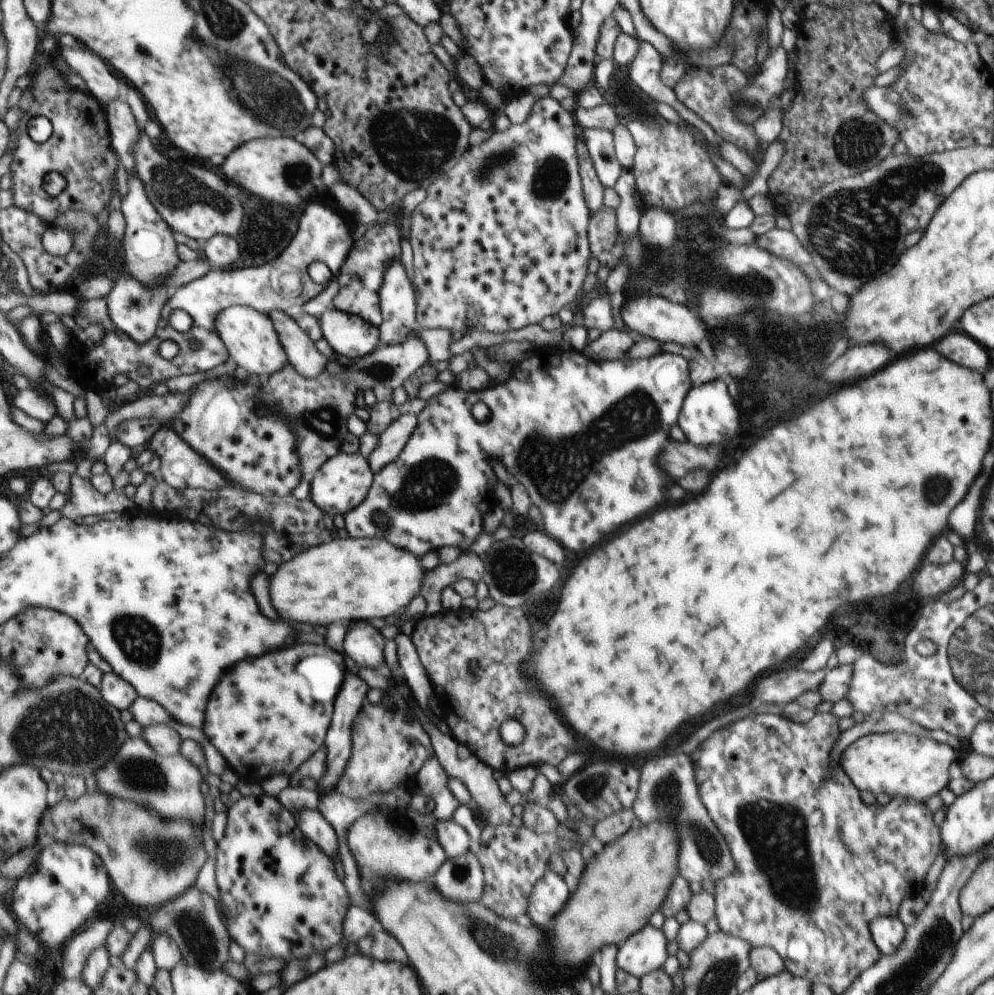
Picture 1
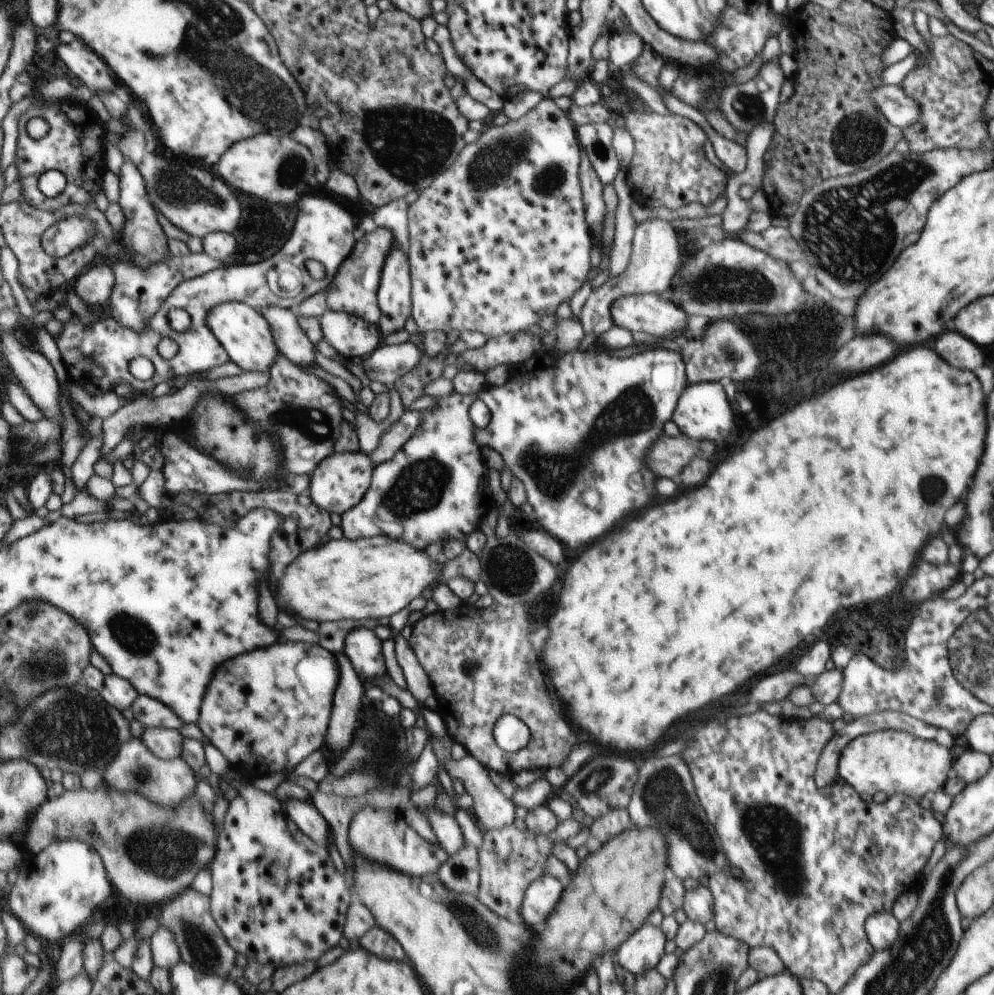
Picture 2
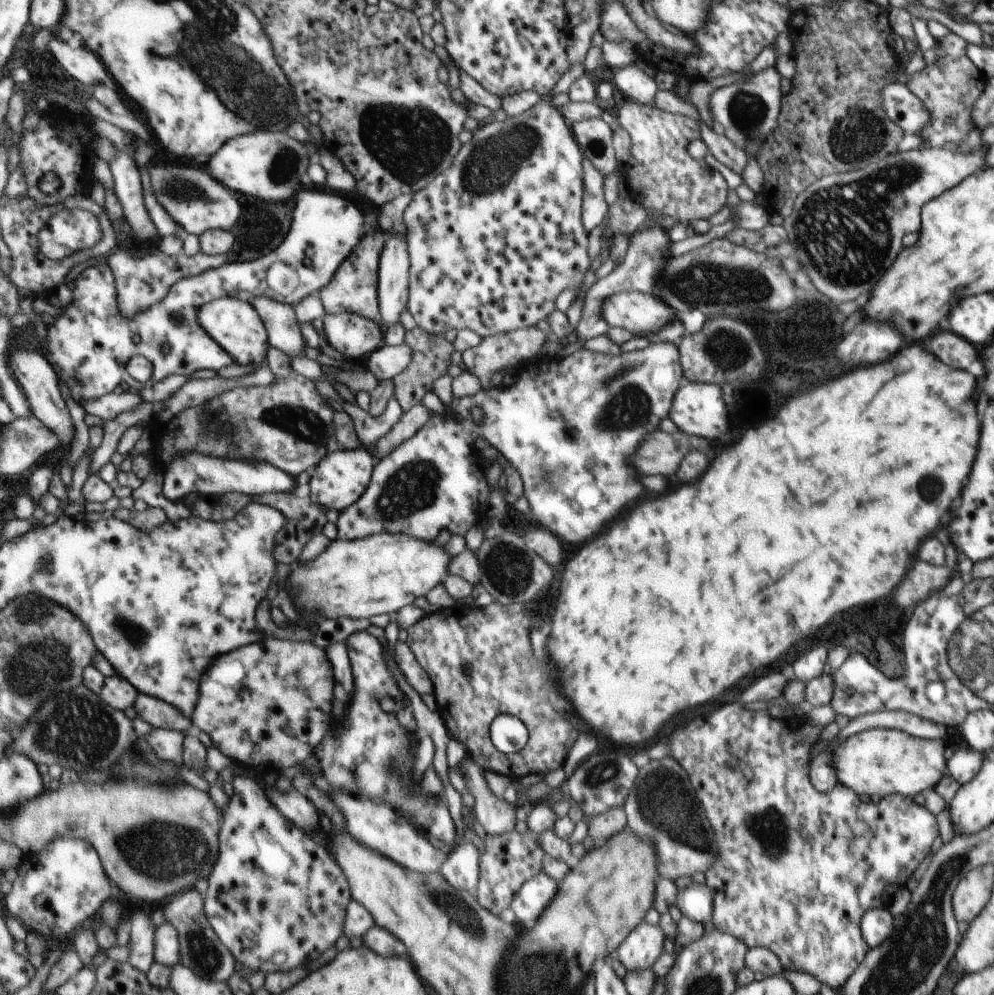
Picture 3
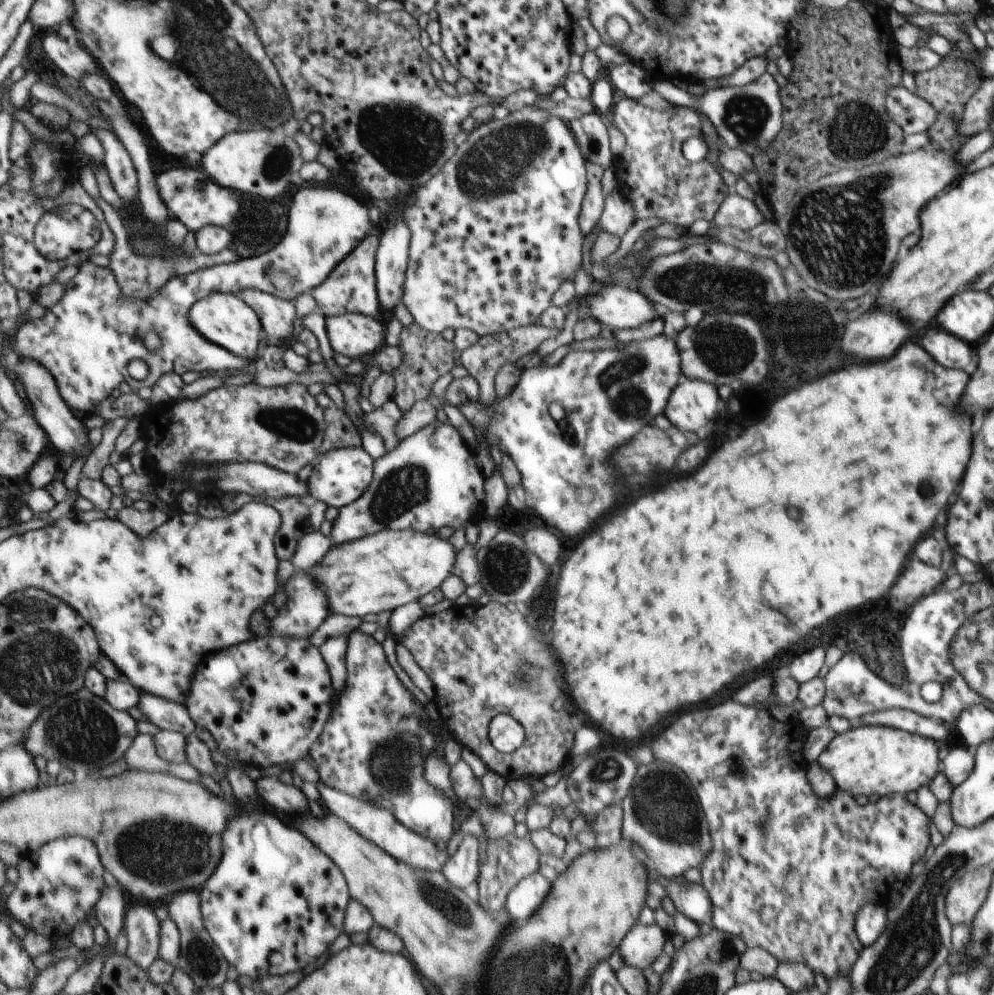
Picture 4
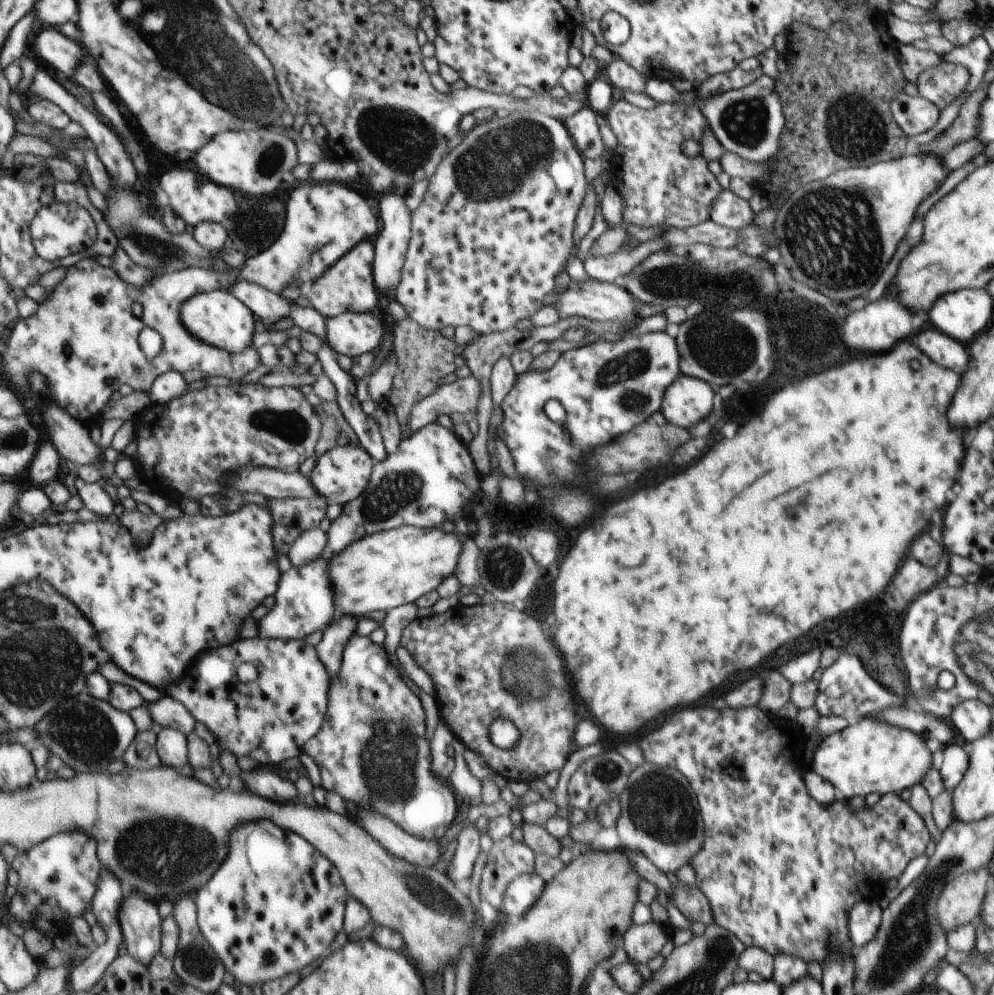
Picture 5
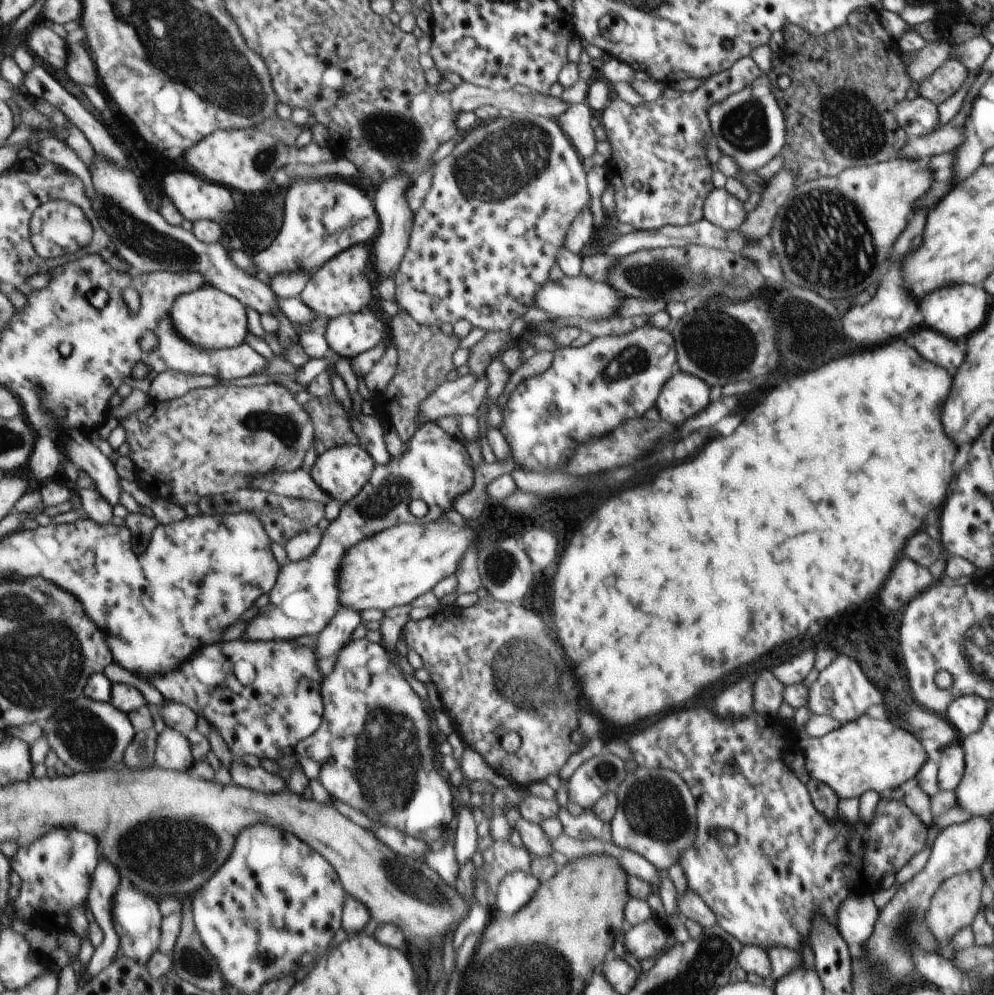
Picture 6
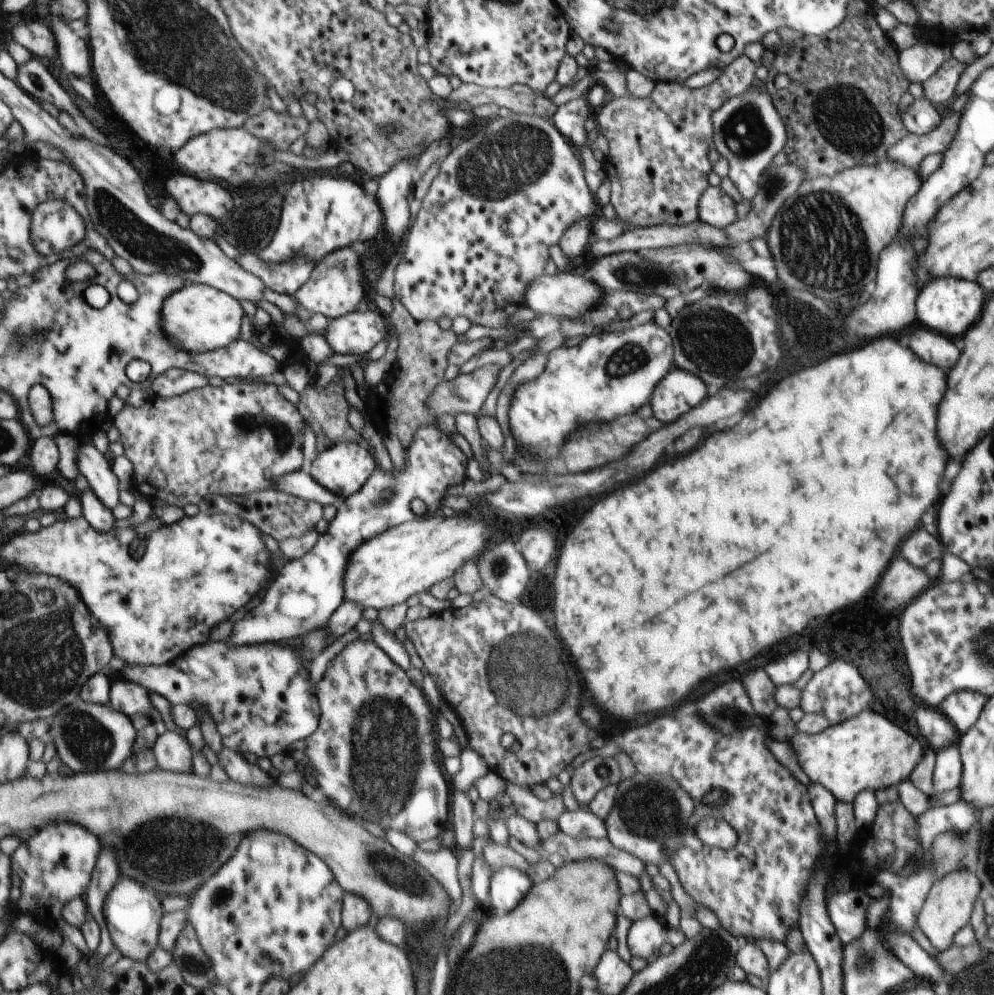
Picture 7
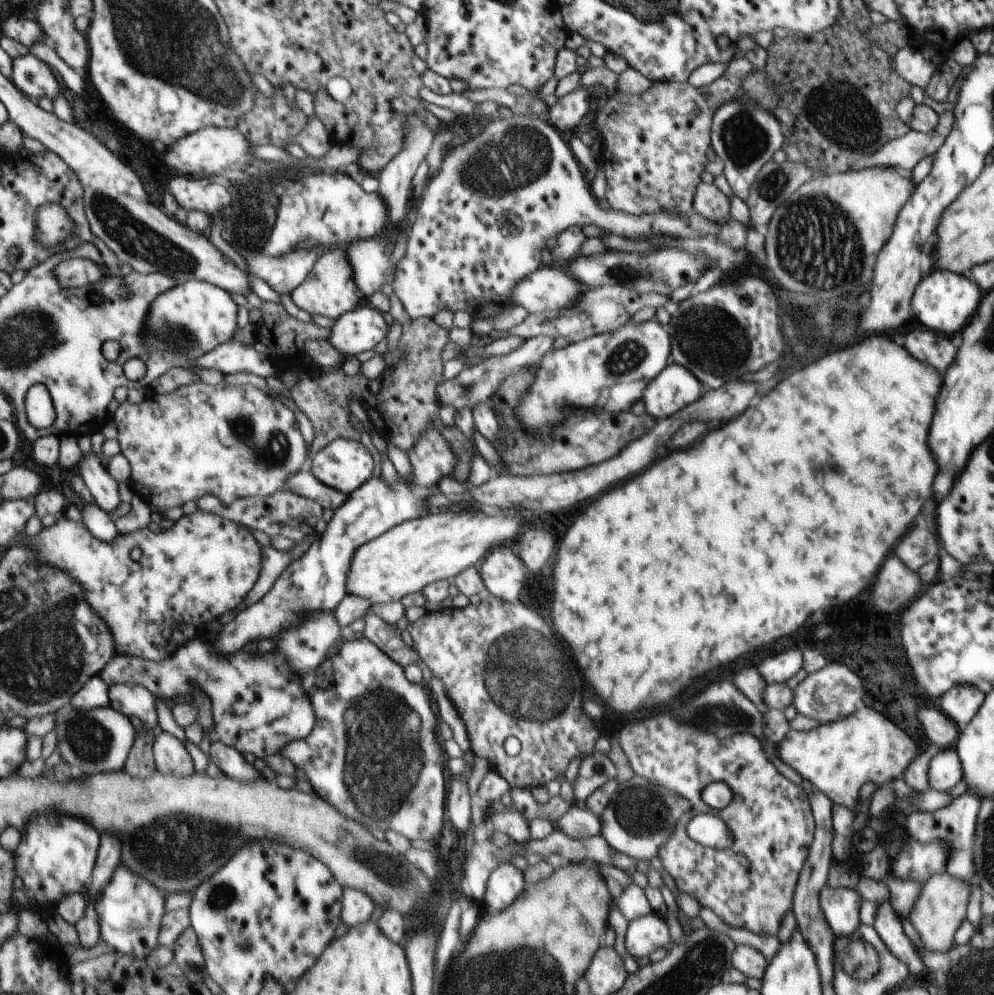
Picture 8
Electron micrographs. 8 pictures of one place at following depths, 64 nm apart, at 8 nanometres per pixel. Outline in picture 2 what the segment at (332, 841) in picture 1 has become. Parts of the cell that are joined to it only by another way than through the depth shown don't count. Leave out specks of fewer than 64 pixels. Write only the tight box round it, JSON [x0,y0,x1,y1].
[284,798,332,844]

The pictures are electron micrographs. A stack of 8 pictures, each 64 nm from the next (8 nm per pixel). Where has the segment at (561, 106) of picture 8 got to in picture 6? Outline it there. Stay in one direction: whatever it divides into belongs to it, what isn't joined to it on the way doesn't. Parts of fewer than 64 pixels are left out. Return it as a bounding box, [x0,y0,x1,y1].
[557,101,597,158]

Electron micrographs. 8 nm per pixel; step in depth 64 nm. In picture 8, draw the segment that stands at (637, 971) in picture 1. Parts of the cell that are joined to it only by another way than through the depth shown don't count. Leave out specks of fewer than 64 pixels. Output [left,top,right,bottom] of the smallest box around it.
[625,912,670,958]

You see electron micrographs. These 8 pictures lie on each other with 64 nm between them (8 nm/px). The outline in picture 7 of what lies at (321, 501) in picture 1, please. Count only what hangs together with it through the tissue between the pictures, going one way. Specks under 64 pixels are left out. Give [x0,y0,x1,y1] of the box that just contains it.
[310,442,376,500]

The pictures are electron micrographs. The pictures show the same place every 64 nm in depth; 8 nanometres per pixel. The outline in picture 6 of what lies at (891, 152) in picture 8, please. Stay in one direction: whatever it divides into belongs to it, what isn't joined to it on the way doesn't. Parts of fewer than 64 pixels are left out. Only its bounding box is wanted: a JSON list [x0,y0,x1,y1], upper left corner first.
[901,102,973,163]

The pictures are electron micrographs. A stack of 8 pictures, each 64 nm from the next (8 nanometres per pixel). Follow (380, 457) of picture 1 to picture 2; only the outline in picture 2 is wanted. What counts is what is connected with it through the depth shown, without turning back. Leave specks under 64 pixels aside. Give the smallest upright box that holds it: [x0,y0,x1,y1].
[371,410,424,465]

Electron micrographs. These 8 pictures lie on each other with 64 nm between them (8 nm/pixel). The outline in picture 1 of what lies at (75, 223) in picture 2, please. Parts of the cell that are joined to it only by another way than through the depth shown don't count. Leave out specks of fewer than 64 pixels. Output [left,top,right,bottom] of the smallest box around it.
[11,66,121,257]

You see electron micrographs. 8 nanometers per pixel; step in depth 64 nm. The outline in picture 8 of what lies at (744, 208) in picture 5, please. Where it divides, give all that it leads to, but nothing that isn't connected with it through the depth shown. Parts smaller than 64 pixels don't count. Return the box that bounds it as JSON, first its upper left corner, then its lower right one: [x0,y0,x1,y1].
[695,183,730,226]

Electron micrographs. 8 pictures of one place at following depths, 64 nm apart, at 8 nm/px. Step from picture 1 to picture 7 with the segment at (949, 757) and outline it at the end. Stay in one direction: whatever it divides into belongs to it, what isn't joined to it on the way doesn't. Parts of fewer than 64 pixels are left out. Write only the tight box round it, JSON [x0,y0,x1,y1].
[791,709,922,803]

